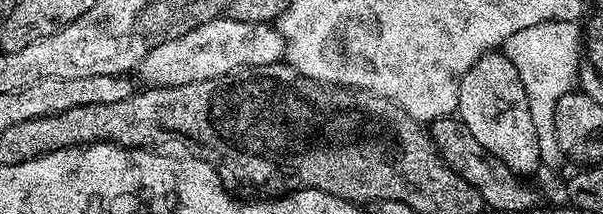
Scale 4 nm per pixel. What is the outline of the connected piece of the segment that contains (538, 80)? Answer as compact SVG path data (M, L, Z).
M551 20L548 23L528 26L512 34L502 45L504 55L510 58L513 68L518 72L523 88L526 90L535 134L538 136L540 160L546 168L558 165L564 158L554 130L554 106L557 105L562 94L575 87L576 44L578 48L579 38L580 28L575 21Z

